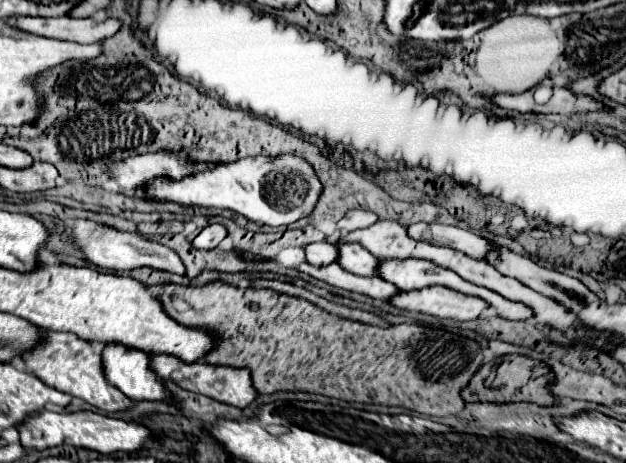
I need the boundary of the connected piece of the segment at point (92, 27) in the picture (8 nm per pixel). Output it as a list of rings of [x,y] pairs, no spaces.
[[[56,17],[56,19],[16,19],[20,29],[28,33],[38,33],[42,37],[74,41],[74,43],[98,43],[112,35],[116,35],[122,27],[120,19],[108,17],[102,23],[94,23],[94,19],[76,19],[76,17]]]

